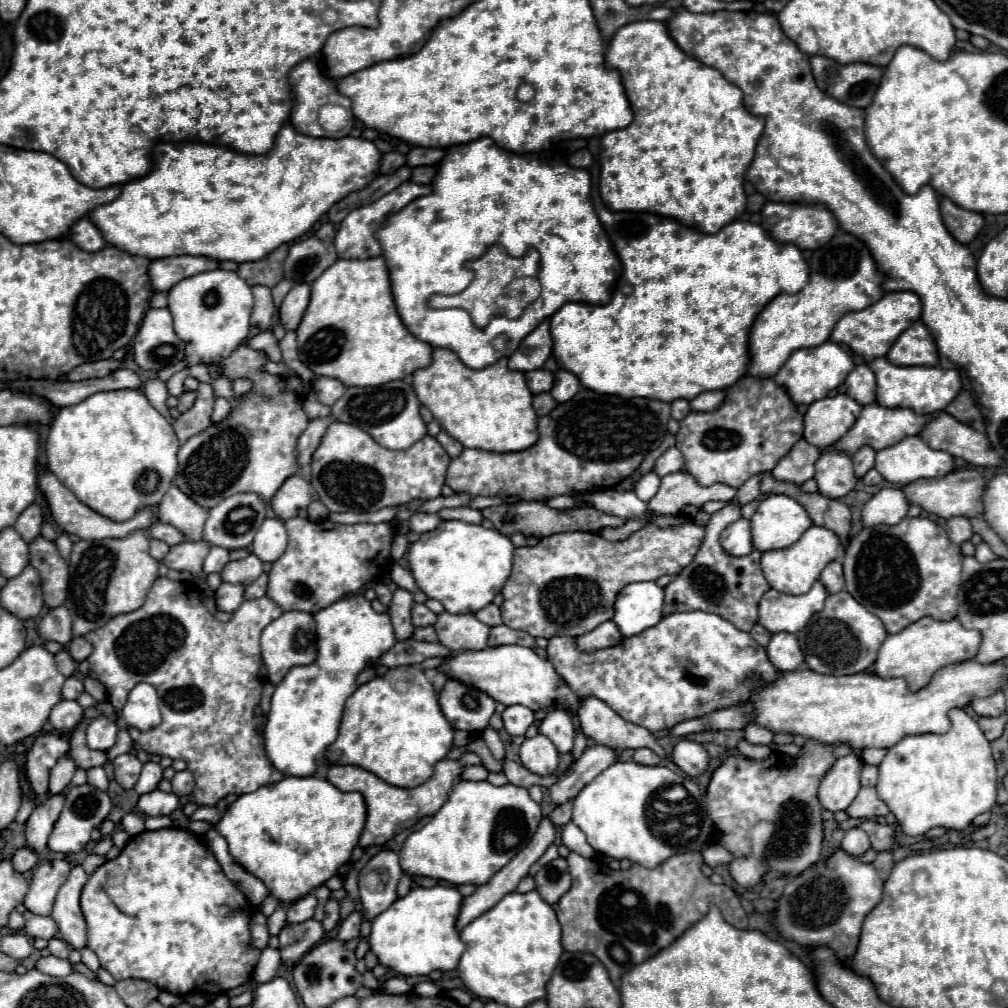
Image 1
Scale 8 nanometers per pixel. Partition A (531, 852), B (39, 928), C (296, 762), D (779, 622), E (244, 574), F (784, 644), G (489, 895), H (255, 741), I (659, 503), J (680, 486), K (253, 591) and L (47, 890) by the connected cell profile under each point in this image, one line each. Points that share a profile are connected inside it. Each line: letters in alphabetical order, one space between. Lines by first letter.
A G
B
C
D
E
F
H
I J
K
L

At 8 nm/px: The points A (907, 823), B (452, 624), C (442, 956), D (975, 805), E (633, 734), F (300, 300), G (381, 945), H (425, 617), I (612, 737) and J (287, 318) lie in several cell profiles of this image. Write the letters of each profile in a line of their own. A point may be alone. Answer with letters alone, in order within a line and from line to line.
A D
B
C G
E I
F J
H

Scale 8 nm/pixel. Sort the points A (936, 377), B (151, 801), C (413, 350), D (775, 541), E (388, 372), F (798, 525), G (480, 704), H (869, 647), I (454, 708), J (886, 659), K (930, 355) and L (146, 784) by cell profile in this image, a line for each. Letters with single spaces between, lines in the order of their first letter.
A
B
C E
D F
G I
H
J
K
L

